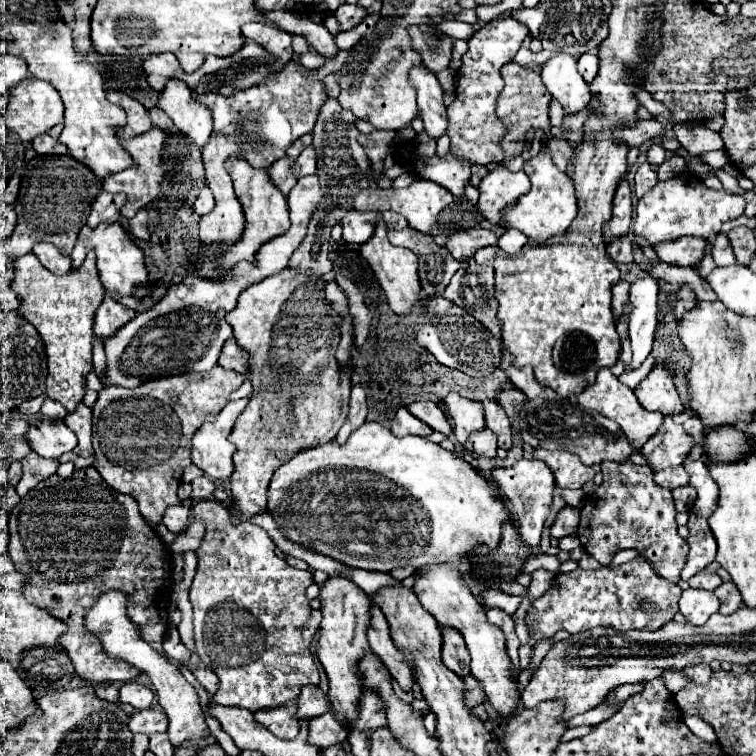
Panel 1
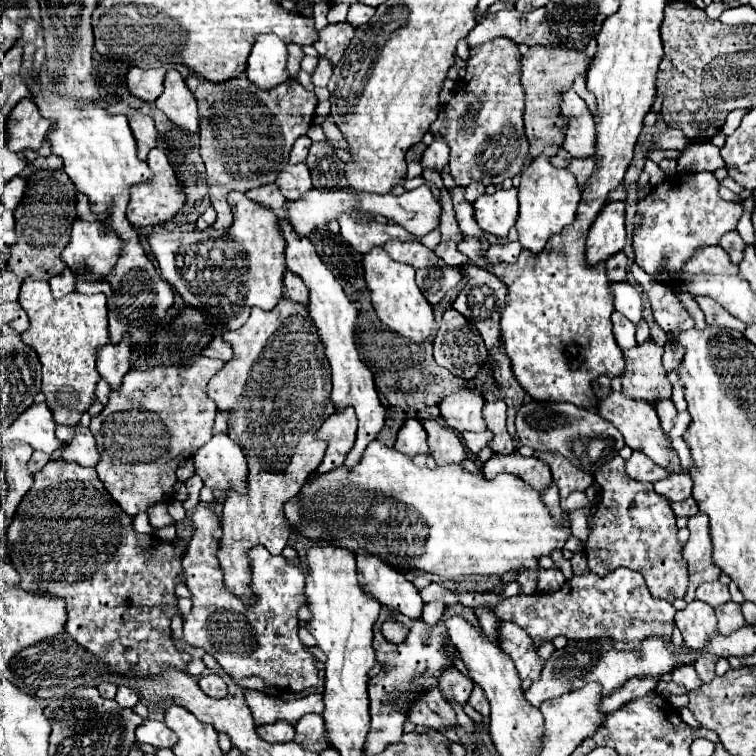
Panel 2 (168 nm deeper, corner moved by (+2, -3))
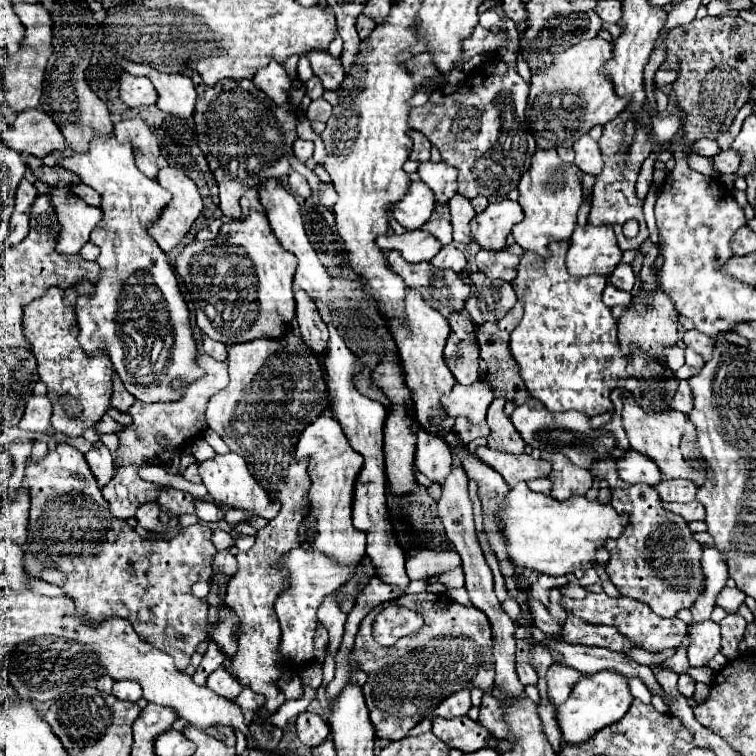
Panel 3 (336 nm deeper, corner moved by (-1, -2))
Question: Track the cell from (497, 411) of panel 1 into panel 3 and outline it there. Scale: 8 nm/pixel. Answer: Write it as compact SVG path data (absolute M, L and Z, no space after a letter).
M499 397L487 409L487 425L491 429L491 435L487 437L487 445L495 451L505 451L513 455L523 453L525 443L521 435L517 435L517 429L513 427L513 423L505 417L503 407L505 407L505 399Z

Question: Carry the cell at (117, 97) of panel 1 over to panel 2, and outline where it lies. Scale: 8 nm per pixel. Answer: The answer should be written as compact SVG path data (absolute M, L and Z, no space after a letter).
M114 104L108 106L110 114L124 114L128 118L128 124L132 128L132 134L136 138L138 144L138 158L142 162L146 162L148 152L156 146L156 128L154 128L154 120L146 114L142 114L140 110L134 110L126 104Z

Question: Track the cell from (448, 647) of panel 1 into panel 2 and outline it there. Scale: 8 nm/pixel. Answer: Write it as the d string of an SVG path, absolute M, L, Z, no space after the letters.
M450 668L444 672L444 676L438 684L438 690L442 692L442 698L446 702L458 700L458 704L466 704L470 692L472 692L472 682L460 670Z

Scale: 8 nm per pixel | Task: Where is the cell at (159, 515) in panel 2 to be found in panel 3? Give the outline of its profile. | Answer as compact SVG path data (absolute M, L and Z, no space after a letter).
M151 501L151 503L143 503L139 509L137 509L137 521L141 527L145 529L151 529L151 531L157 531L157 533L163 533L167 531L167 525L161 521L161 505L157 501Z

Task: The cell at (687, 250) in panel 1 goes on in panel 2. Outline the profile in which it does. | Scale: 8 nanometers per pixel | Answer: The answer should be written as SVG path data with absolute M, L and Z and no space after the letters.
M708 246L700 248L692 260L684 266L684 272L688 274L738 274L738 266L730 260L730 256L720 246Z

